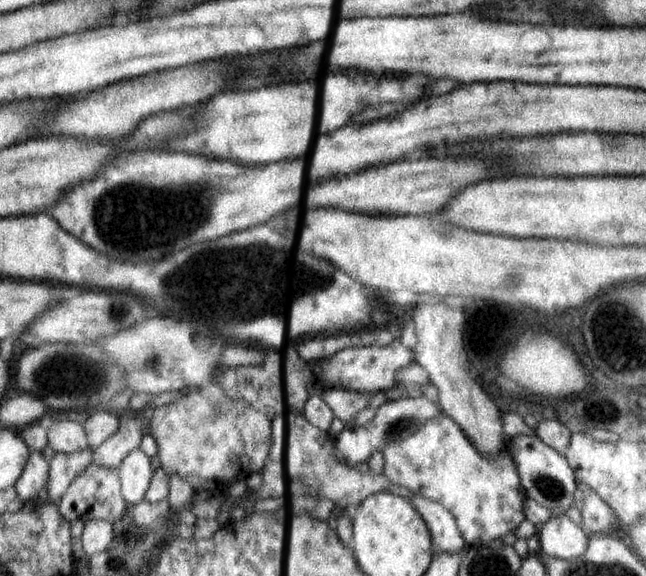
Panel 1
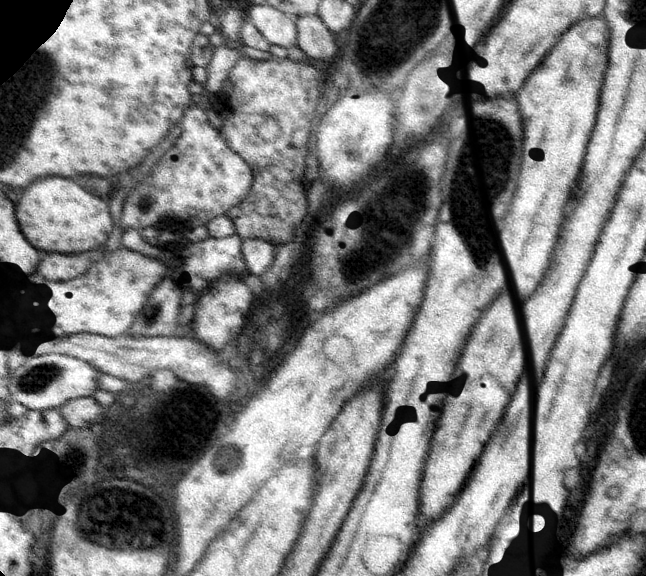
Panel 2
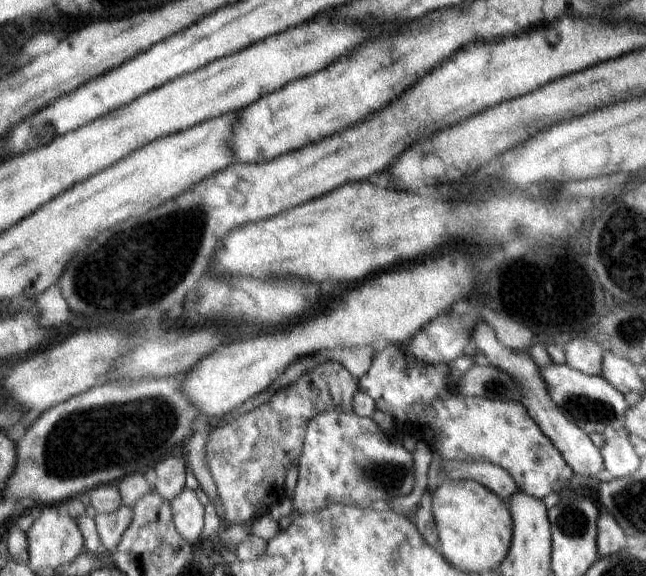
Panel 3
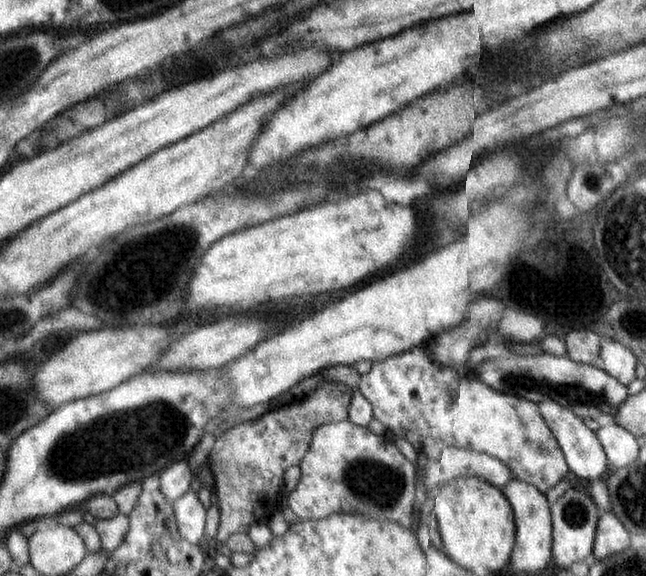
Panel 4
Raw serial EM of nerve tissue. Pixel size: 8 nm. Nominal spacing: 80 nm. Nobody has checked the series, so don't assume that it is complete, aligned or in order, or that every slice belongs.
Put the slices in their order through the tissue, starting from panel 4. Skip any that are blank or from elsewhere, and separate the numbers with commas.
4, 3, 2, 1

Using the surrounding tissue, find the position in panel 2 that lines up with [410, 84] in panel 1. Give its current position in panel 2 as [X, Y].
[451, 480]

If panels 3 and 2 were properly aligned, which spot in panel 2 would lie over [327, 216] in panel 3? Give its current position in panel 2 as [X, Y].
[379, 342]

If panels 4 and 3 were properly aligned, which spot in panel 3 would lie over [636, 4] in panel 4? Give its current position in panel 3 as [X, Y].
[635, 12]

